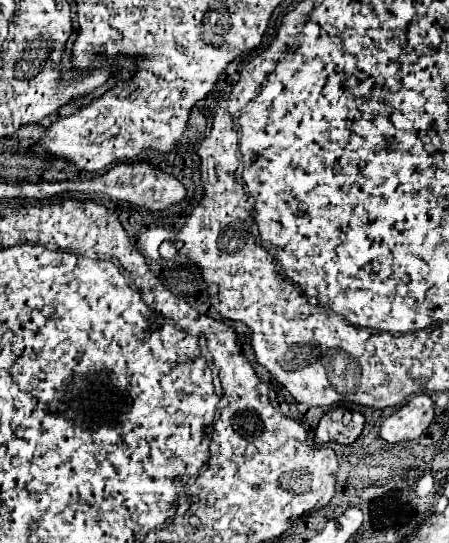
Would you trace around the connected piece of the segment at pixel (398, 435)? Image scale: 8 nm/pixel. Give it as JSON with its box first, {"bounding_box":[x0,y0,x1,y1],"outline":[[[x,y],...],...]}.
{"bounding_box":[381,394,433,444],"outline":[[[427,394],[413,396],[405,406],[381,424],[381,438],[389,444],[419,438],[433,420],[433,400]]]}

